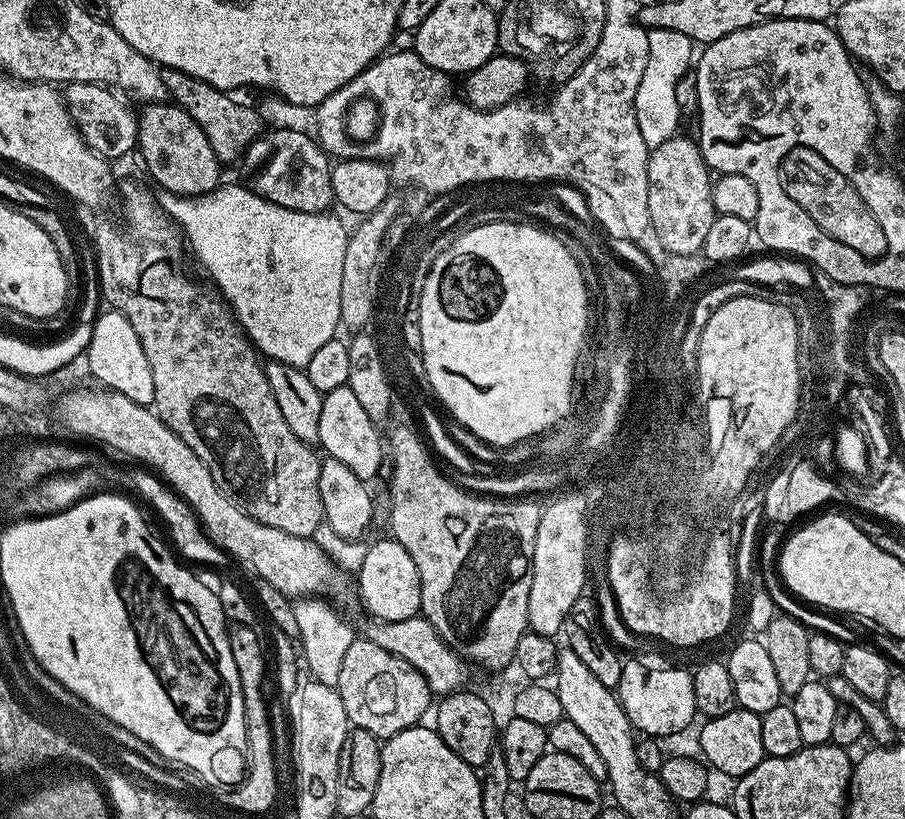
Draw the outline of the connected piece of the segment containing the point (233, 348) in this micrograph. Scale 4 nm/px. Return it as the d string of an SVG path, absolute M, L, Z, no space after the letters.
M132 184L124 192L124 222L121 228L101 227L94 241L96 247L96 259L94 265L99 276L100 294L103 303L109 309L121 312L134 326L134 334L138 334L138 342L142 342L142 350L146 353L146 362L150 362L150 370L154 374L154 398L151 407L157 416L198 454L198 458L210 470L210 478L221 488L233 502L242 509L250 518L262 522L266 526L274 526L274 530L282 530L286 534L295 536L315 537L318 526L324 523L324 511L322 510L322 494L318 494L318 470L321 457L316 457L317 449L313 445L302 442L286 426L286 418L282 418L282 410L278 410L278 402L274 402L274 390L270 390L270 382L266 382L264 364L258 355L253 343L244 334L237 319L232 314L231 307L215 291L207 292L196 280L191 280L184 273L184 252L186 256L186 244L182 239L182 233L174 223L171 216L160 207L159 199L151 196L140 184Z

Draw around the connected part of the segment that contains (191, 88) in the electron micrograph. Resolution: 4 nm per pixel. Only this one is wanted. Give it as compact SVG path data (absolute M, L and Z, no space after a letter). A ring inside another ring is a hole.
M160 68L160 73L171 103L186 110L186 114L190 114L190 118L194 118L194 122L202 126L206 138L210 138L210 146L214 146L214 154L221 162L239 161L244 151L259 140L265 131L266 125L260 121L259 114L250 105L239 104L232 97L235 95L229 94L225 89L210 86L202 82L202 78L194 78L182 70Z

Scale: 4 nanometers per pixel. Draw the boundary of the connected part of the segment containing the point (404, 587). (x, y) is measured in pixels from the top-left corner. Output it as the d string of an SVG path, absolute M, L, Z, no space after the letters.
M396 540L371 541L366 550L366 558L358 570L360 576L360 600L366 611L376 622L402 622L406 618L420 612L420 579L418 566L414 566L414 558L406 554L406 546Z

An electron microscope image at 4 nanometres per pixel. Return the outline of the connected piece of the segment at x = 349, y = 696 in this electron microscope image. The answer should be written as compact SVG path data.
M367 638L353 639L350 650L346 650L335 690L342 698L349 725L374 734L381 742L402 730L417 727L427 712L429 715L434 704L434 693L426 678L422 678L406 658L398 658L398 654L390 654L390 650L382 650L382 646Z

